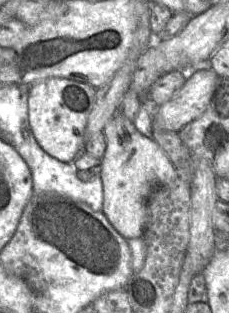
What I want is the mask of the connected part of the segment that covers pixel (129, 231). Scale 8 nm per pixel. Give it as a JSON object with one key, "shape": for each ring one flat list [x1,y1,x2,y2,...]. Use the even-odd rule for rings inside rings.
{"shape":[[116,112,103,128,106,149,100,159,103,187,102,212,126,240,140,238,147,222,147,200,152,190,176,177,176,168,162,148,142,135,128,118]]}

